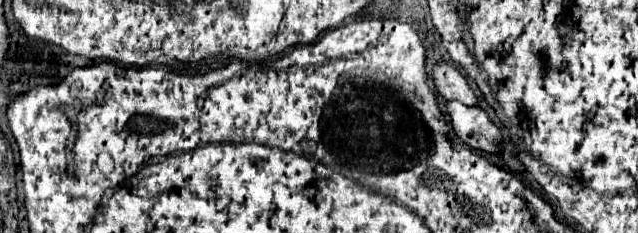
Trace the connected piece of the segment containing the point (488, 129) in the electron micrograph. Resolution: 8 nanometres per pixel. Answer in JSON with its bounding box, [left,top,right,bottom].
[445,100,501,152]

